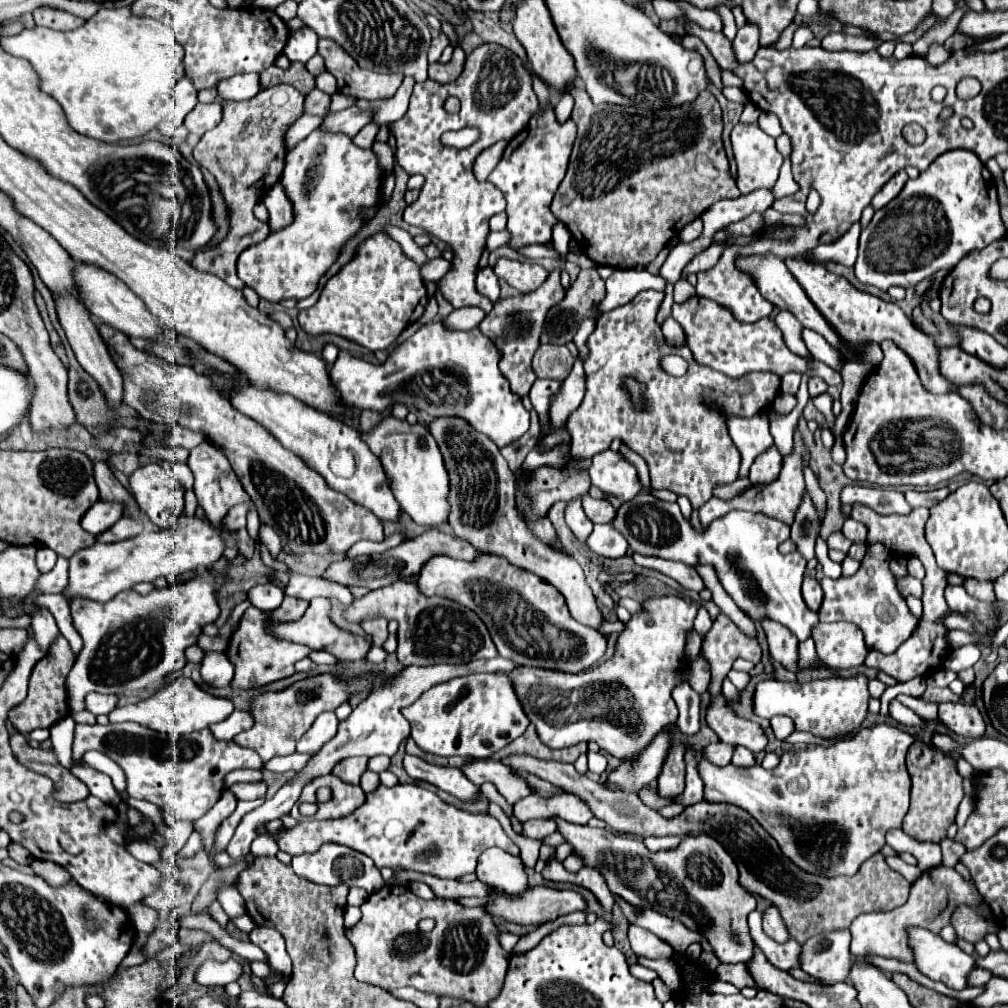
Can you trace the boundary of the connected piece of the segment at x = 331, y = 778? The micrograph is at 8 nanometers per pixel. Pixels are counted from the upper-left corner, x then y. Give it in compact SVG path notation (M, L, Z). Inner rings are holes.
M334 774L316 778L312 784L308 784L300 796L300 802L316 802L316 790L324 788L324 786L332 790L332 798L324 804L318 804L318 812L314 814L314 818L318 818L318 820L348 816L350 812L360 808L360 804L364 804L362 788L354 786L354 784L346 784Z

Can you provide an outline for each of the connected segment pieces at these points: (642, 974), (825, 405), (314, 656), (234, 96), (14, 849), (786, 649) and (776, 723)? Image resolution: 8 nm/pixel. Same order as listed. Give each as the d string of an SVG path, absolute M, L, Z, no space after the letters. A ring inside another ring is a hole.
M634 964L634 966L630 966L630 972L632 972L632 976L636 976L638 980L646 980L646 982L652 982L652 980L658 976L654 970L650 970L650 968L644 968L644 966L640 966L640 964Z
M820 394L820 396L816 396L816 398L812 398L812 402L814 402L814 406L822 412L822 414L826 414L826 421L832 427L829 427L829 430L832 432L832 428L834 427L835 416L832 414L832 398L830 398L830 394ZM832 419L832 423L829 423L829 420Z
M313 651L309 658L316 664L327 664L334 666L334 670L338 670L338 666L340 666L340 660L338 660L336 656L333 656L325 651Z
M238 74L226 78L224 100L248 100L254 98L262 90L258 74Z
M10 842L10 844L8 844L8 854L10 854L10 858L16 860L18 864L30 864L30 862L32 862L30 852L26 852L24 848L20 848L20 844Z
M762 620L762 628L768 638L770 656L784 664L792 672L798 670L798 638L786 630L782 624L774 624L774 620Z
M772 716L770 718L770 726L772 726L772 730L774 730L778 740L786 740L796 730L794 722L788 716Z

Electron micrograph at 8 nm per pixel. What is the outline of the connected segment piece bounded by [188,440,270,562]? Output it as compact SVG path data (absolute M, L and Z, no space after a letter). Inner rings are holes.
M204 440L194 450L190 450L188 466L190 466L192 474L194 474L194 494L196 494L198 506L204 510L204 514L206 514L206 518L210 522L220 524L220 520L224 518L224 514L228 512L228 508L232 508L234 504L246 504L248 506L248 534L260 546L260 554L268 562L268 554L270 552L262 544L262 538L260 538L260 526L262 526L262 522L260 522L260 518L256 514L256 508L254 508L250 496L246 494L246 490L242 488L238 476L230 468L230 462L226 460L226 454L222 452L222 448L214 448L214 444L210 444L210 440Z

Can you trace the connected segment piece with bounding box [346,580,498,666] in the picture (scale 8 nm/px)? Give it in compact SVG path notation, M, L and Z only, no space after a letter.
M398 580L386 588L372 590L364 598L354 600L348 606L346 618L350 622L362 622L364 618L372 616L386 616L388 620L398 620L398 650L396 656L404 666L418 664L466 664L478 658L494 658L496 646L484 626L484 622L466 606L440 598L440 596L422 596L414 582Z

